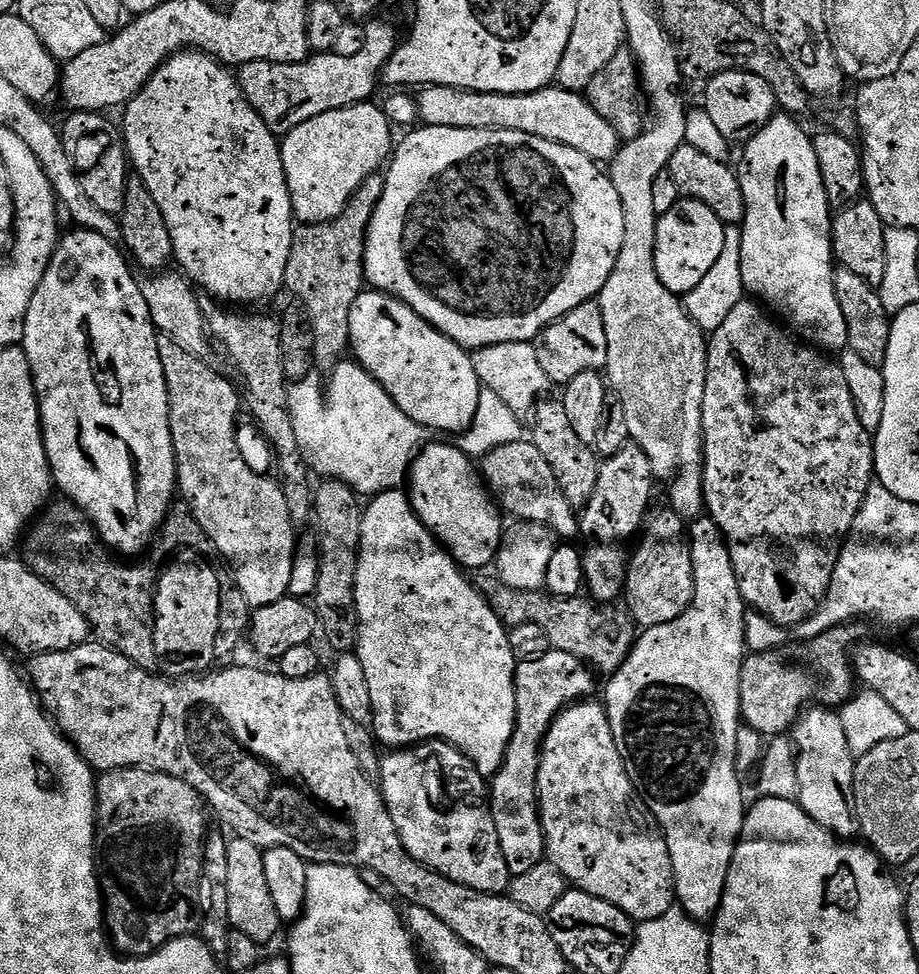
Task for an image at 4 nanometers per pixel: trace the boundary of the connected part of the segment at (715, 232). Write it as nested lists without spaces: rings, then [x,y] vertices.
[[[681,198],[666,215],[656,221],[656,249],[654,262],[658,270],[658,278],[662,278],[662,286],[677,294],[686,294],[706,278],[706,273],[718,262],[718,254],[722,254],[725,225],[700,200]]]

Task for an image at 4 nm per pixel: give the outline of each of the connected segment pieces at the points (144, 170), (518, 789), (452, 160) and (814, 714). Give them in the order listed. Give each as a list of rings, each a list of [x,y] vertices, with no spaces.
[[[195,50],[177,52],[151,76],[143,90],[128,101],[122,112],[124,115],[122,139],[135,175],[140,177],[146,190],[150,192],[154,202],[158,204],[162,218],[166,220],[170,240],[173,242],[173,257],[176,264],[178,262],[184,267],[182,269],[183,275],[199,291],[201,288],[202,291],[209,292],[213,296],[209,296],[213,301],[223,302],[228,306],[248,306],[244,304],[260,304],[263,300],[268,300],[271,296],[276,296],[282,292],[286,262],[290,258],[294,217],[290,190],[282,166],[281,141],[268,129],[266,122],[262,122],[262,118],[254,110],[254,106],[250,106],[250,102],[242,94],[239,79],[233,73],[231,76],[228,72],[231,71],[225,65],[212,56],[207,56],[204,52]]]
[[[550,650],[533,660],[521,660],[516,665],[514,674],[514,702],[516,703],[516,721],[514,734],[510,738],[510,746],[506,746],[504,761],[496,775],[491,777],[490,787],[486,792],[486,800],[492,809],[494,830],[498,834],[498,846],[502,850],[502,858],[506,858],[509,877],[527,874],[534,866],[545,863],[544,831],[540,825],[540,810],[536,790],[536,771],[540,765],[540,746],[544,743],[544,735],[550,730],[557,716],[570,704],[584,702],[596,688],[597,677],[593,669],[584,661],[574,658],[574,654],[566,654]]]
[[[420,126],[417,132],[410,133],[401,144],[399,141],[391,153],[390,163],[387,165],[384,178],[386,190],[382,190],[382,200],[378,202],[378,206],[374,210],[374,216],[370,218],[368,233],[364,235],[365,281],[375,291],[385,292],[387,296],[393,296],[401,300],[407,308],[414,310],[414,314],[421,316],[427,324],[434,326],[439,332],[446,334],[463,348],[479,350],[490,346],[498,346],[499,343],[535,341],[549,324],[553,324],[555,320],[560,320],[566,314],[570,314],[570,310],[582,306],[582,302],[596,300],[600,295],[602,286],[606,286],[606,278],[610,278],[610,274],[614,270],[614,262],[618,262],[618,254],[622,250],[622,234],[626,234],[626,222],[622,222],[622,198],[618,194],[618,190],[614,190],[611,175],[605,169],[603,172],[600,168],[603,167],[597,161],[592,160],[586,154],[578,154],[578,150],[570,150],[570,146],[562,146],[558,142],[546,142],[546,138],[534,138],[530,134],[522,134],[514,130],[454,130],[446,126],[434,126],[433,128]]]
[[[812,706],[796,721],[790,739],[796,749],[798,803],[800,809],[818,826],[848,842],[861,835],[854,798],[854,770],[857,757],[846,742],[839,715],[828,706]]]

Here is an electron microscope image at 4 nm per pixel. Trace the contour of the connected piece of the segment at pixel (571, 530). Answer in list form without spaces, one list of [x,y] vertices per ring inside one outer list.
[[[521,438],[490,450],[490,454],[482,458],[482,464],[483,481],[496,504],[508,516],[516,516],[512,518],[526,524],[546,526],[564,542],[575,541],[580,536],[577,509],[566,502],[566,494],[562,494],[562,486],[558,486],[558,478],[554,478],[550,462],[542,458],[542,450],[538,450],[531,439]]]

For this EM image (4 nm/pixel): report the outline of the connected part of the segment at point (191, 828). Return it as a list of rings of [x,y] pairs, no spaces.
[[[114,768],[103,773],[96,782],[96,852],[98,853],[98,872],[101,877],[109,876],[116,884],[105,883],[102,888],[103,905],[105,910],[104,926],[111,947],[121,957],[139,958],[151,956],[163,944],[177,940],[180,936],[191,936],[194,932],[193,912],[195,896],[198,894],[199,875],[206,871],[204,863],[204,828],[205,805],[202,797],[195,788],[191,788],[185,780],[174,778],[169,772],[152,772],[149,768]]]

